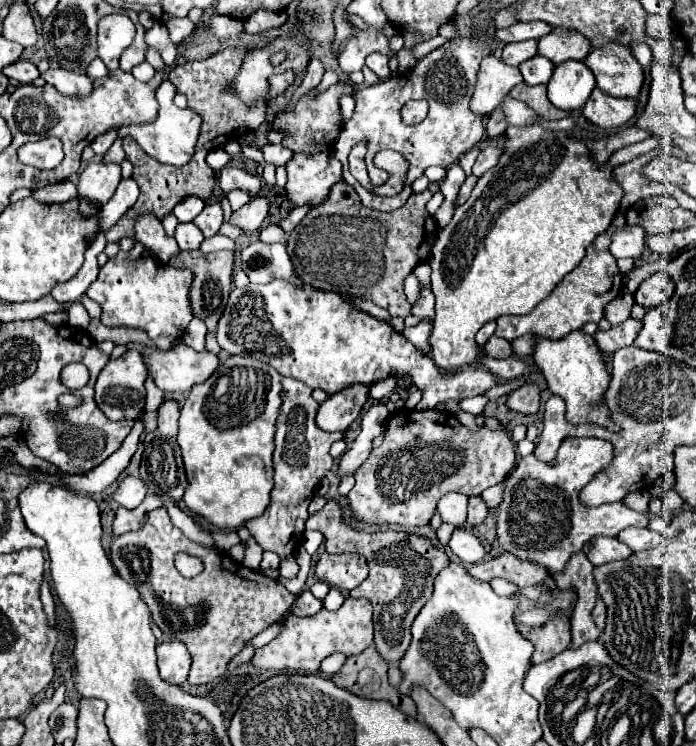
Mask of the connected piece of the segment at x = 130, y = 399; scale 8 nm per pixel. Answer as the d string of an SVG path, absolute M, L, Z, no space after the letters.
M135 350L125 352L101 370L95 384L97 406L109 416L109 420L137 420L145 412L145 380L147 366L143 364L141 354Z

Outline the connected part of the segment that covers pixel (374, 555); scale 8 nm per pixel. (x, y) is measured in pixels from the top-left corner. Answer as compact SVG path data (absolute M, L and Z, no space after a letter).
M329 500L319 512L307 518L307 530L319 530L325 536L327 552L343 554L357 552L363 554L369 564L369 576L361 586L351 590L351 596L363 596L373 604L373 624L375 624L375 646L383 660L399 662L411 644L411 624L423 604L431 598L435 576L447 568L449 558L445 552L433 548L427 538L405 534L405 532L357 532L341 522L343 512L337 502Z

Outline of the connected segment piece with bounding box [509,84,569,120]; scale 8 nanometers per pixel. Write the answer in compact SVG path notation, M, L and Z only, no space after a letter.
M519 84L509 92L513 98L523 100L525 104L529 104L539 116L543 116L545 120L559 120L569 116L569 112L563 112L559 108L553 108L553 104L547 100L547 88L543 84L539 86L527 86L527 84Z

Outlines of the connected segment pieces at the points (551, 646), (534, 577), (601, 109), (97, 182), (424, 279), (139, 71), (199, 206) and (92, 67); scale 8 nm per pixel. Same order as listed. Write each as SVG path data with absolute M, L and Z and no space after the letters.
M555 616L551 618L543 628L525 628L517 626L521 634L525 634L527 640L533 642L535 652L531 662L541 664L553 656L557 656L561 650L565 650L571 644L571 632L569 632L569 618Z
M507 552L501 554L499 558L469 566L469 574L473 578L485 580L485 582L491 582L493 578L505 578L505 580L513 582L517 588L535 586L547 578L547 574L541 568L537 568L535 564L523 562Z
M595 88L583 106L583 116L601 128L619 128L635 116L637 102L631 98L611 98Z
M91 162L79 176L77 194L79 198L89 200L97 208L107 204L115 194L117 184L121 182L121 166L119 164L105 164L105 162Z
M422 261L414 269L414 274L421 284L430 286L431 267L428 261Z
M141 62L141 64L137 64L135 68L133 68L133 72L131 72L139 82L149 82L153 76L155 76L155 70L153 70L153 66L149 64L149 62Z
M189 196L185 200L181 200L175 208L173 208L173 214L177 216L179 222L193 222L193 218L203 210L205 202L197 196Z
M97 58L97 60L93 60L93 62L89 64L87 76L93 76L93 80L95 80L95 78L103 78L103 76L109 76L109 70L107 70L107 66Z

